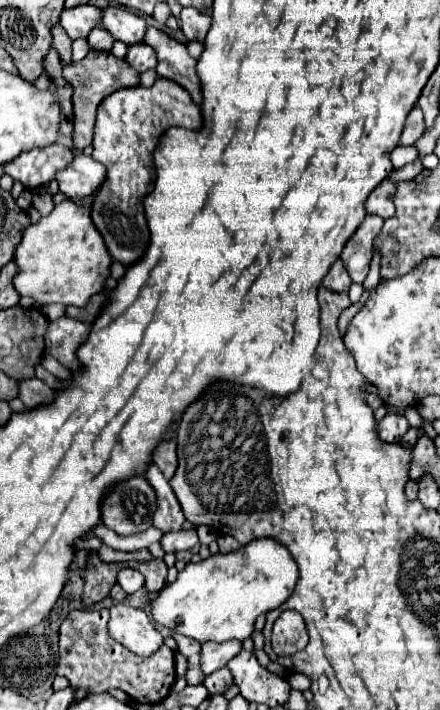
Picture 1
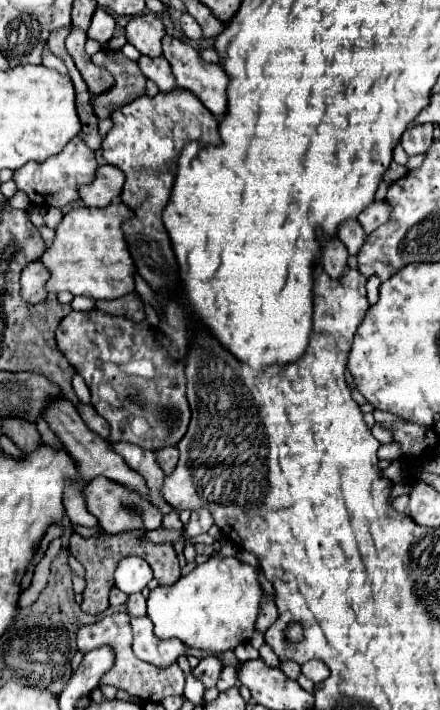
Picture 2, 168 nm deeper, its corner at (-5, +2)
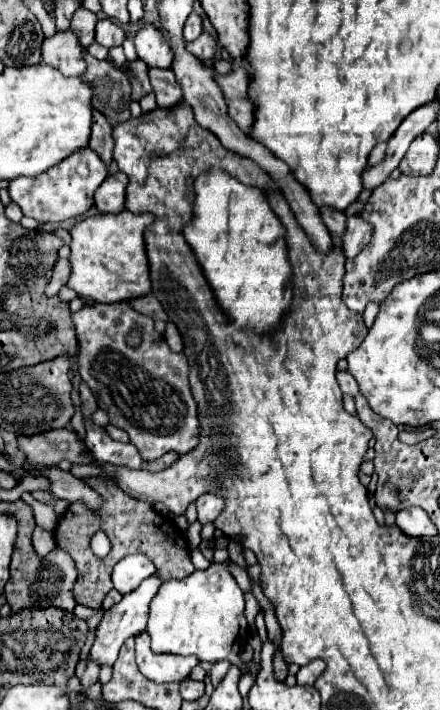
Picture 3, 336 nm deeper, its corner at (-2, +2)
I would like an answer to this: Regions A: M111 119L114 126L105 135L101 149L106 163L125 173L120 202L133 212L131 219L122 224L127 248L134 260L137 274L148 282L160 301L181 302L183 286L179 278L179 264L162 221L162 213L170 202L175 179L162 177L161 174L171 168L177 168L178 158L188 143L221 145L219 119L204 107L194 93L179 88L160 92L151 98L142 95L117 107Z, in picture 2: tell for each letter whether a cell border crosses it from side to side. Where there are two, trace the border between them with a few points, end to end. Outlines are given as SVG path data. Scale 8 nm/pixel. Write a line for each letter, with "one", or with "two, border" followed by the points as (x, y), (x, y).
A: one

